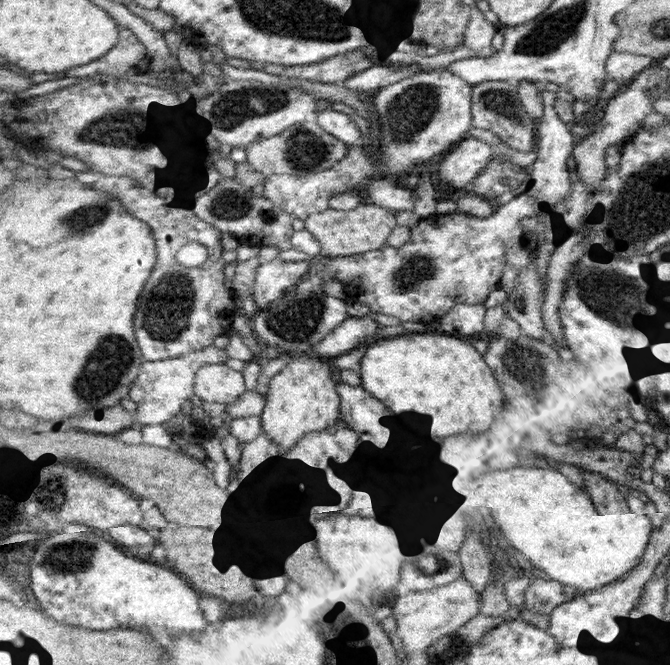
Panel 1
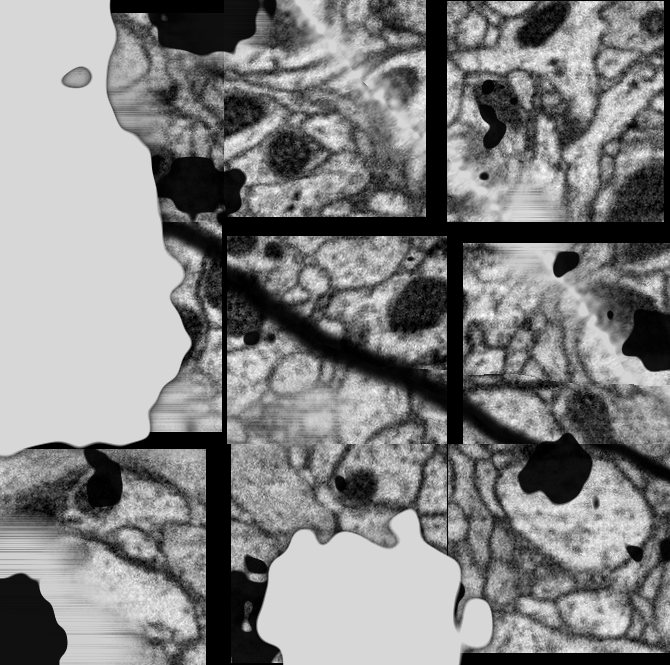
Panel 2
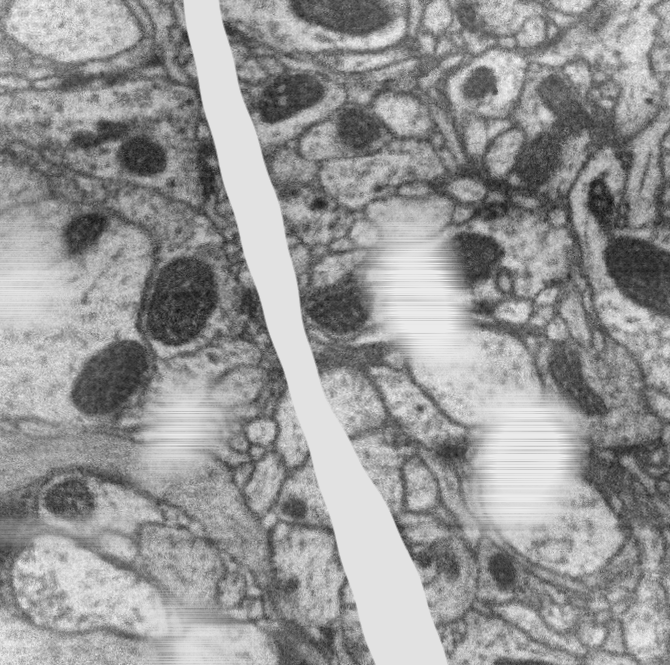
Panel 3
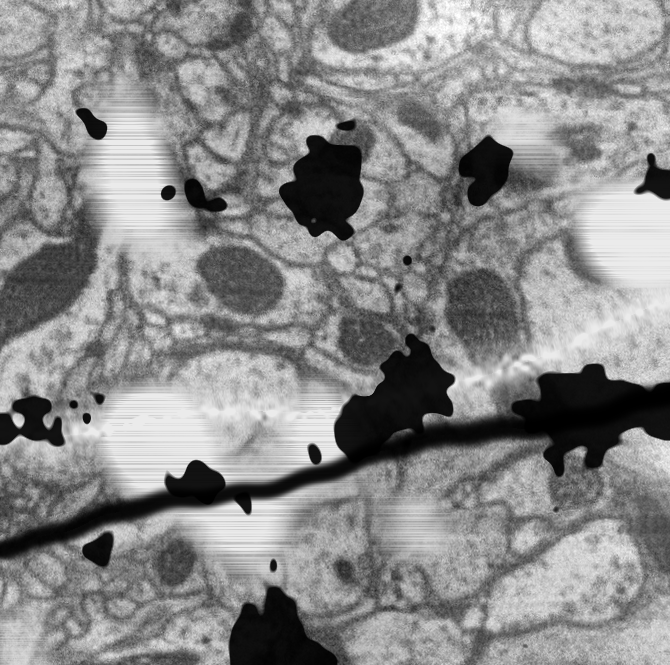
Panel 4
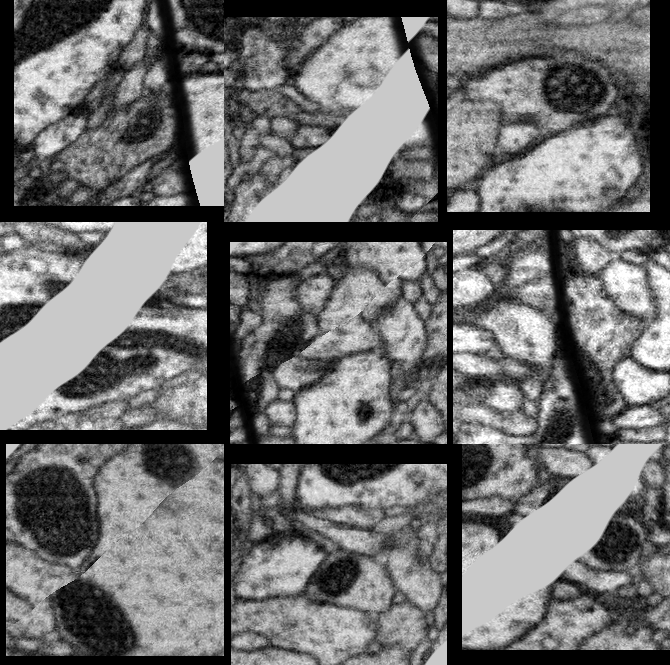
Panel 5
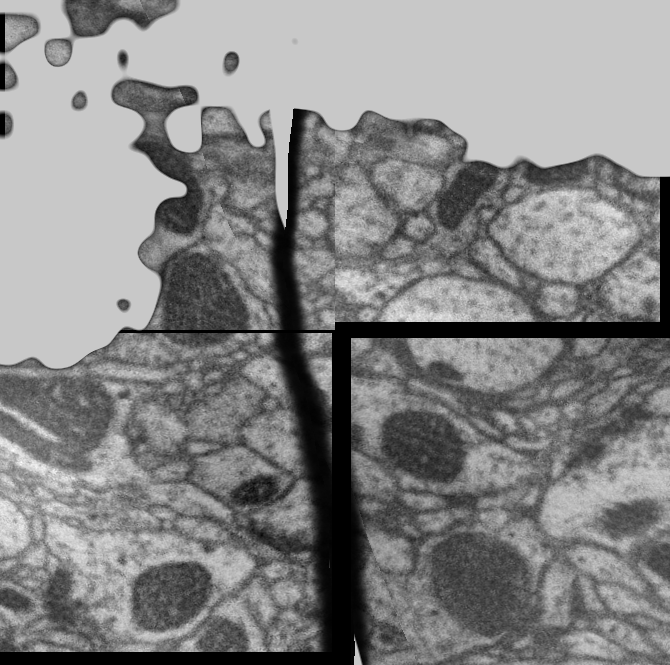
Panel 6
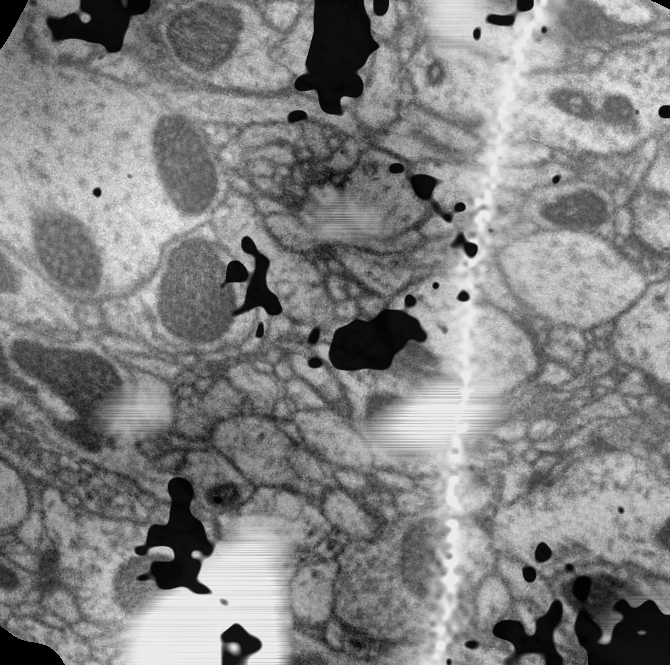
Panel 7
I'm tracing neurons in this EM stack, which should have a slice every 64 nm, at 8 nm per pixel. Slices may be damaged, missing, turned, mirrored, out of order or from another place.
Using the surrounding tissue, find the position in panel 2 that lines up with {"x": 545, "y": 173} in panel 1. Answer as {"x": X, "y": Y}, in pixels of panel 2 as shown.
{"x": 534, "y": 172}

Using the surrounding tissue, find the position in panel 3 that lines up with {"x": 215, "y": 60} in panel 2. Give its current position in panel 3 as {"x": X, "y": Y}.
{"x": 236, "y": 22}

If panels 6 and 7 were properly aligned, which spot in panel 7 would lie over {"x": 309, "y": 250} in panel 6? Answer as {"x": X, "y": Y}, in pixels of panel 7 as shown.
{"x": 321, "y": 224}

